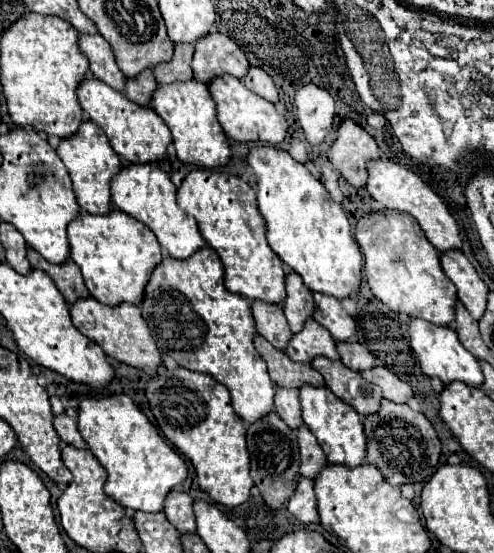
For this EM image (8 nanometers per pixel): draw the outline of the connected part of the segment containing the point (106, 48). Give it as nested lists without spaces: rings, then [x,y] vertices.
[[[79,33],[79,47],[81,47],[81,53],[89,59],[91,75],[101,79],[109,87],[123,91],[125,75],[121,73],[121,69],[115,63],[111,45],[99,33],[95,33],[95,35]]]

